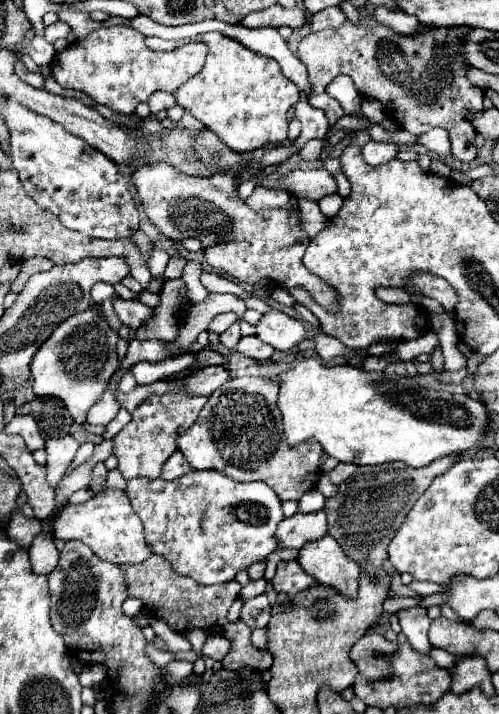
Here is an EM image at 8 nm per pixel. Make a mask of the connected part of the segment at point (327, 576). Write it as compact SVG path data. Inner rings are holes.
M324 535L318 541L306 543L300 549L298 563L310 575L314 575L322 585L336 589L340 595L356 597L360 567L346 557L342 547L334 541L334 537Z

